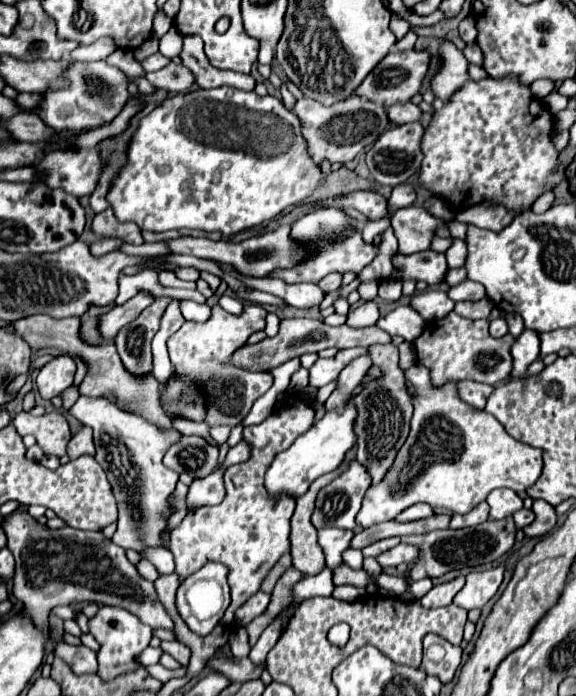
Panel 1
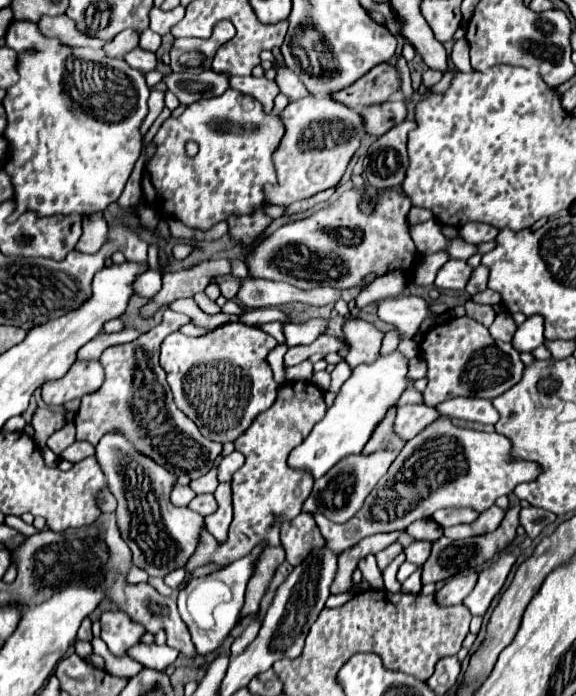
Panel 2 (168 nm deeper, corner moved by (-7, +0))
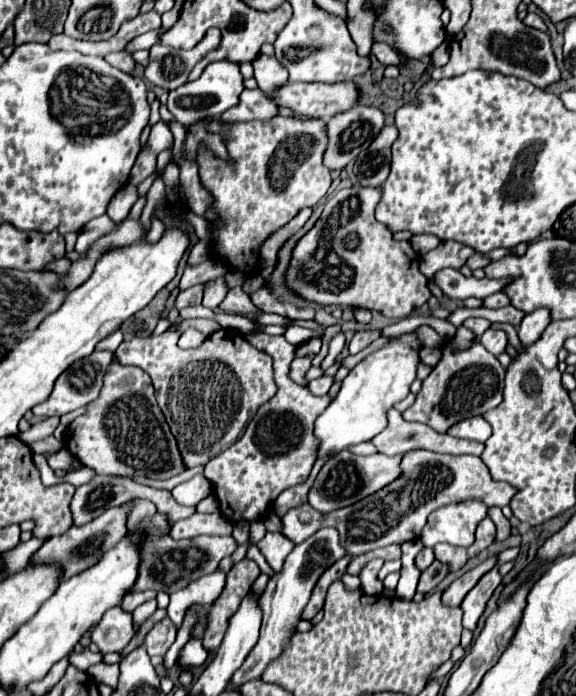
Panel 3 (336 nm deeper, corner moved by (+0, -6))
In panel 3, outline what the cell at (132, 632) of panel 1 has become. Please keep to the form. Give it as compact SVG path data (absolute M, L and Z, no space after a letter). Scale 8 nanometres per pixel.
M113 607L103 615L101 623L93 627L91 641L101 649L101 653L117 653L131 641L133 633L131 615L121 607Z

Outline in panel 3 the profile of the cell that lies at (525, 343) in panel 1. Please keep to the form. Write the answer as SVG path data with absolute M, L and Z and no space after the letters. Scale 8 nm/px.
M537 309L537 311L529 313L529 315L525 315L525 319L519 325L519 339L521 339L521 343L523 345L525 343L531 345L533 341L537 341L549 323L551 323L549 311L545 311L545 309Z

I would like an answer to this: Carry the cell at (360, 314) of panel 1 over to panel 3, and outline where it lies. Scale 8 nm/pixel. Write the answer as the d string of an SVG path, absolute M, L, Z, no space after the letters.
M471 417L465 419L449 429L451 437L459 439L473 439L473 441L485 441L491 435L491 427L483 417Z

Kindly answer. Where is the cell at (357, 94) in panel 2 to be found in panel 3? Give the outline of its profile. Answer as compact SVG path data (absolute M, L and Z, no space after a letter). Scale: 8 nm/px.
M285 83L283 87L267 93L277 107L287 107L295 115L329 119L341 111L357 105L359 91L347 83Z

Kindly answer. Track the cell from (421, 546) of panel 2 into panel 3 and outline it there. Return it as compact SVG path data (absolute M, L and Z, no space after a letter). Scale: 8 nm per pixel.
M423 549L417 557L415 557L415 563L417 563L417 567L423 571L423 569L427 569L431 563L435 561L435 553L433 553L433 549Z

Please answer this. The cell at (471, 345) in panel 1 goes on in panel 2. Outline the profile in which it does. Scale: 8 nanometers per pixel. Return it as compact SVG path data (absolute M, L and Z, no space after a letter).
M454 317L434 325L420 343L420 357L428 363L424 403L430 407L458 395L494 399L516 385L524 373L520 353L510 343L492 339L488 327L470 317Z

